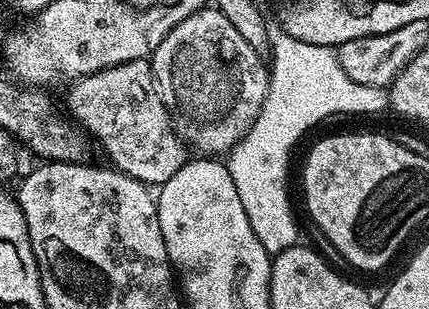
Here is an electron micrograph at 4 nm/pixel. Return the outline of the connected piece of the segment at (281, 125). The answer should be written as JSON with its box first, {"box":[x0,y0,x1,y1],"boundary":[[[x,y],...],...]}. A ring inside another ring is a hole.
{"box":[226,31,390,255],"boundary":[[[283,31],[271,34],[268,94],[262,111],[248,134],[226,157],[246,219],[250,219],[254,235],[258,235],[258,243],[262,243],[270,255],[286,251],[298,241],[296,217],[288,198],[288,160],[300,136],[335,113],[380,113],[389,105],[390,97],[384,89],[354,83],[354,79],[346,75],[335,48],[302,43]]]}

